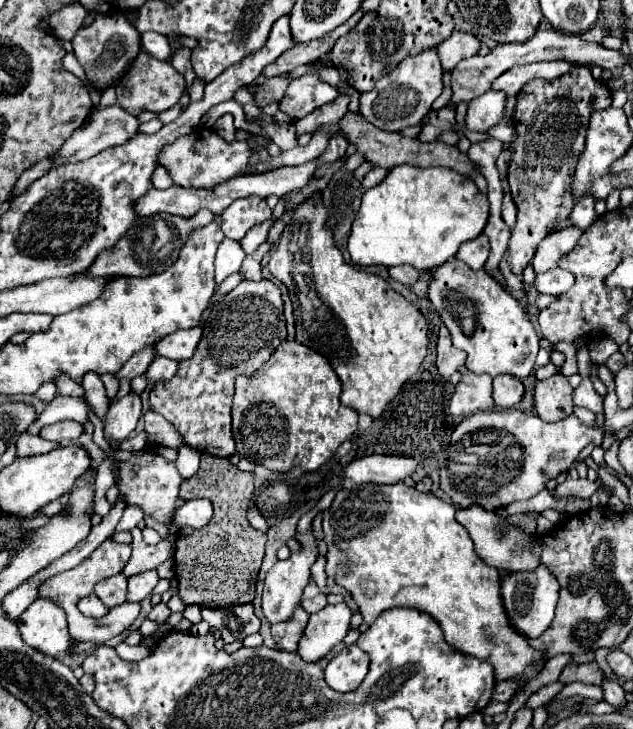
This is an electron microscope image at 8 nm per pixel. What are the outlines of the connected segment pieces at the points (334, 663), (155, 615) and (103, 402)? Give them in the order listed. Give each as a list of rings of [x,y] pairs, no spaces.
[[[356,644],[342,648],[326,666],[326,684],[338,692],[356,690],[368,672],[368,654]]]
[[[160,602],[160,604],[156,604],[154,608],[152,608],[152,612],[148,614],[148,618],[150,620],[154,620],[154,622],[166,622],[166,618],[170,616],[170,608],[168,608],[168,604],[164,604],[164,602]]]
[[[86,372],[84,380],[82,380],[82,388],[84,388],[86,400],[94,406],[96,416],[102,420],[106,414],[106,408],[108,408],[108,396],[106,396],[106,390],[104,390],[100,376],[96,376],[94,372]]]

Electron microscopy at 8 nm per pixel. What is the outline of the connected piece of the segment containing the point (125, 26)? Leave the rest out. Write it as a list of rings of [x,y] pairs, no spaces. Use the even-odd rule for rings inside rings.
[[[98,14],[90,26],[84,26],[76,32],[72,38],[74,54],[82,68],[86,70],[86,80],[90,86],[96,86],[100,90],[112,86],[120,76],[130,68],[132,60],[140,54],[140,32],[120,14]]]

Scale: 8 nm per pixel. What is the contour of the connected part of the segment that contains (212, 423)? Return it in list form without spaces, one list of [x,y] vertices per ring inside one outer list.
[[[242,280],[212,306],[208,318],[202,322],[202,338],[194,356],[180,360],[178,372],[170,380],[154,384],[150,408],[160,412],[190,448],[202,454],[230,458],[236,452],[230,430],[234,380],[240,374],[254,374],[284,340],[286,320],[280,288],[270,280]]]

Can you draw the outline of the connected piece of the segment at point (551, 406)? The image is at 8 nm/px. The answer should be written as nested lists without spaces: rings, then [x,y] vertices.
[[[554,374],[546,380],[536,382],[534,404],[536,414],[546,422],[556,422],[572,414],[572,386],[564,374]]]

